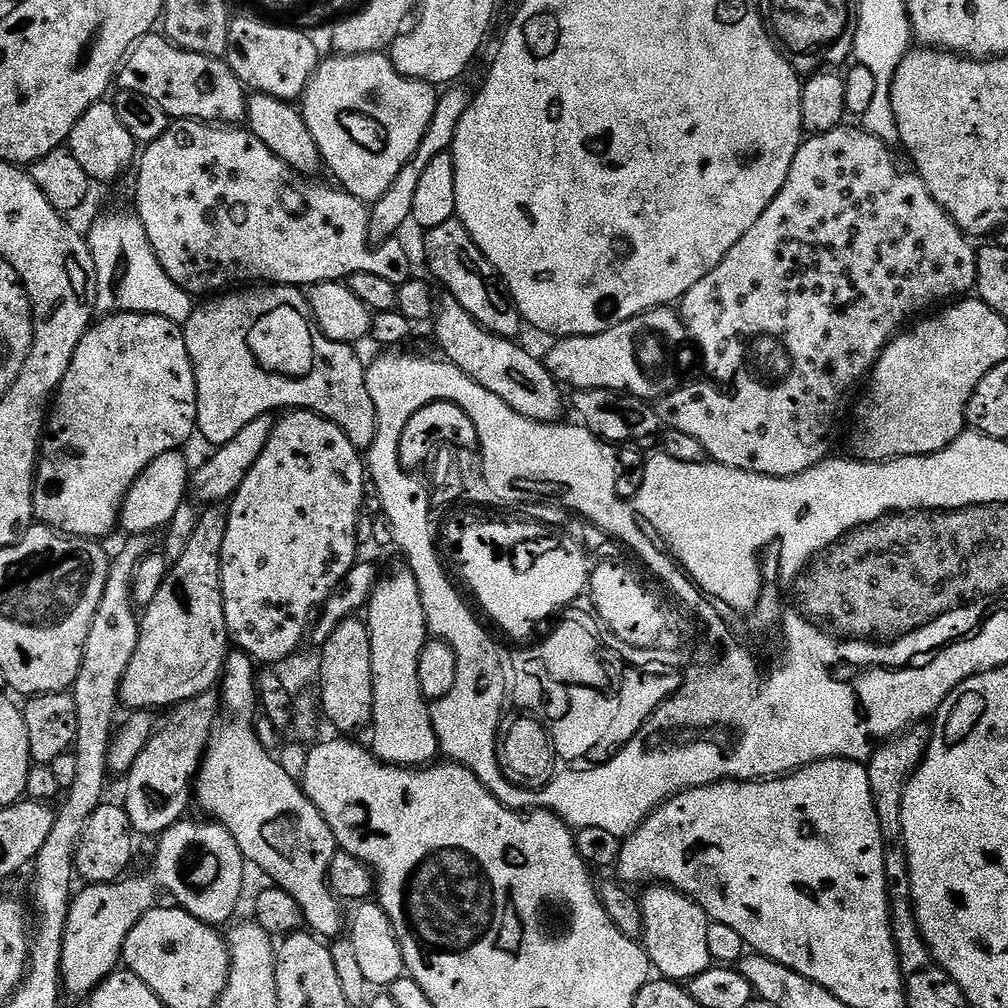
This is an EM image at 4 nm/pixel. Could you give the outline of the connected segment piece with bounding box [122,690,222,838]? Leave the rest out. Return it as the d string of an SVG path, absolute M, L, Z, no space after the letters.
M211 690L177 704L161 724L159 721L142 754L138 754L134 766L126 774L128 789L124 792L122 807L130 818L133 833L140 835L141 832L144 836L156 838L179 820L185 819L188 800L190 804L190 789L218 723L216 711L219 713L221 708L221 697Z

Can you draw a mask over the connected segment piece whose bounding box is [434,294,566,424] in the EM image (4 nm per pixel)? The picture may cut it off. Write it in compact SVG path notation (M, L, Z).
M444 294L438 300L434 313L436 324L436 344L441 348L443 359L447 363L458 366L478 386L490 390L490 394L498 394L506 406L522 414L527 420L536 420L539 424L550 424L561 419L566 412L566 396L560 393L561 385L555 376L548 372L547 363L536 356L531 356L515 339L506 336L495 336L481 328L479 322L455 300Z

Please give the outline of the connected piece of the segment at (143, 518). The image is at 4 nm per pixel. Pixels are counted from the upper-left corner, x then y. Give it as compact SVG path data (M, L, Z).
M177 450L154 458L154 462L150 462L150 466L146 466L144 473L132 484L128 497L120 505L118 521L119 527L124 527L129 537L148 536L159 528L160 531L167 529L174 514L178 514L178 506L186 503L190 492L190 467L188 468L188 460L184 454Z

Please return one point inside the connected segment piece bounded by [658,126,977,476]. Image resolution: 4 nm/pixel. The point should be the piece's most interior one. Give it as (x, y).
(801, 309)

